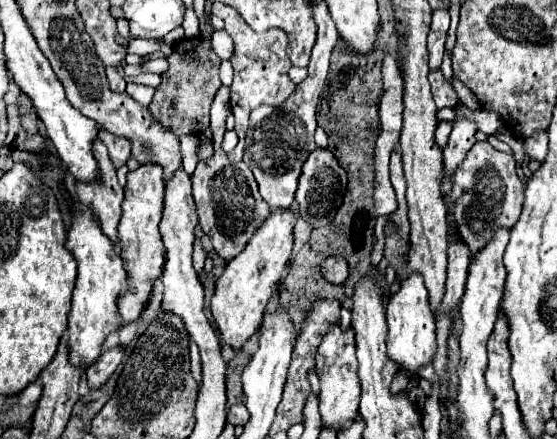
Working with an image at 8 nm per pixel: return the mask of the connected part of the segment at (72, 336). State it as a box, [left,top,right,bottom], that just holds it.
[67,206,127,366]

